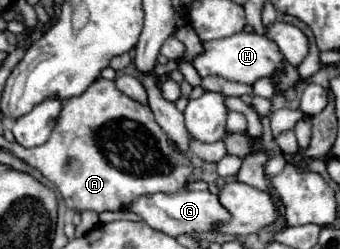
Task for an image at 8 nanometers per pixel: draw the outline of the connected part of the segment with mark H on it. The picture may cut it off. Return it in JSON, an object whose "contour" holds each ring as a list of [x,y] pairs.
{"contour":[[[240,32],[240,34],[220,38],[220,40],[202,42],[202,52],[192,60],[194,68],[198,70],[198,74],[202,78],[204,76],[222,76],[226,80],[244,82],[244,84],[254,84],[258,78],[278,74],[282,62],[284,62],[284,58],[282,58],[278,46],[270,38],[258,36],[254,32],[250,32],[250,34]]]}

